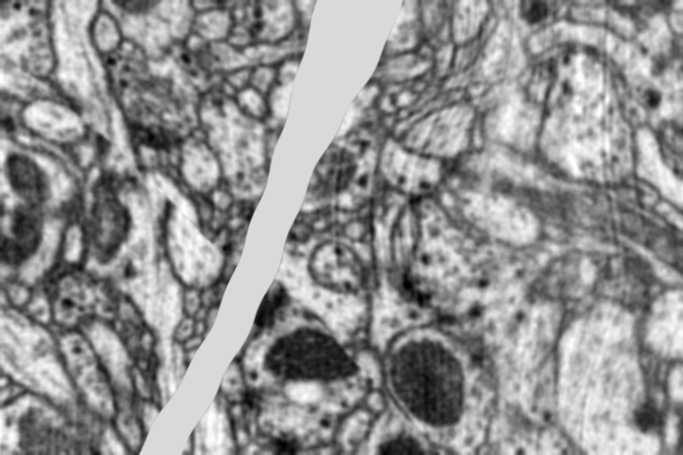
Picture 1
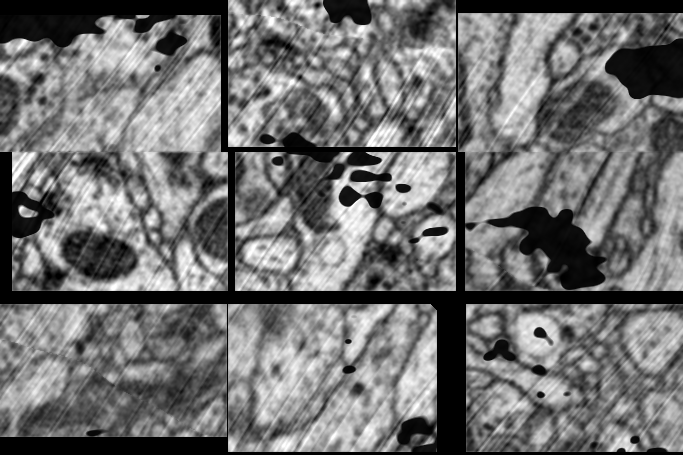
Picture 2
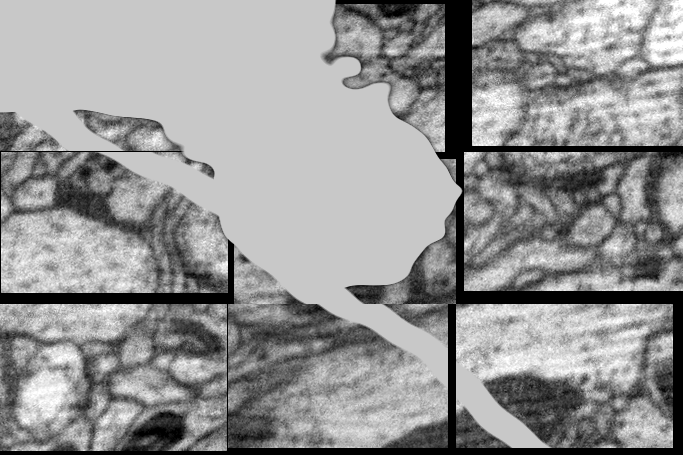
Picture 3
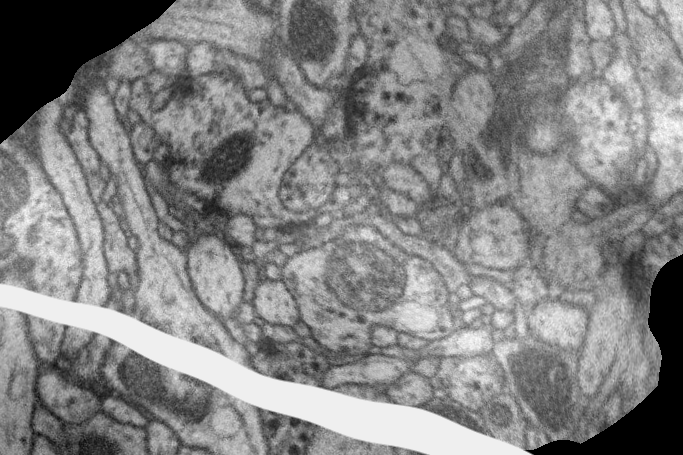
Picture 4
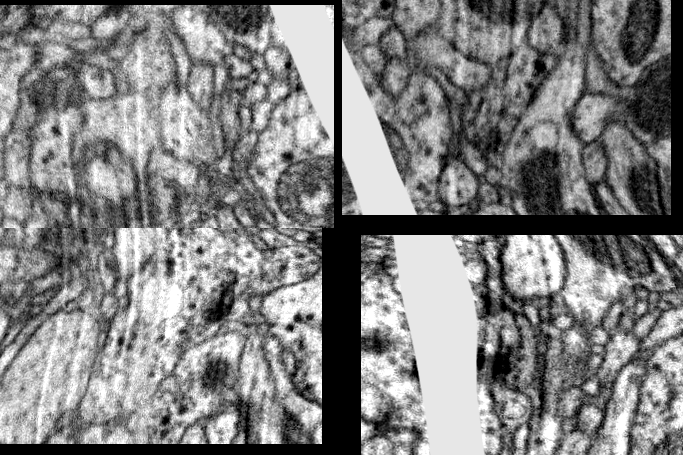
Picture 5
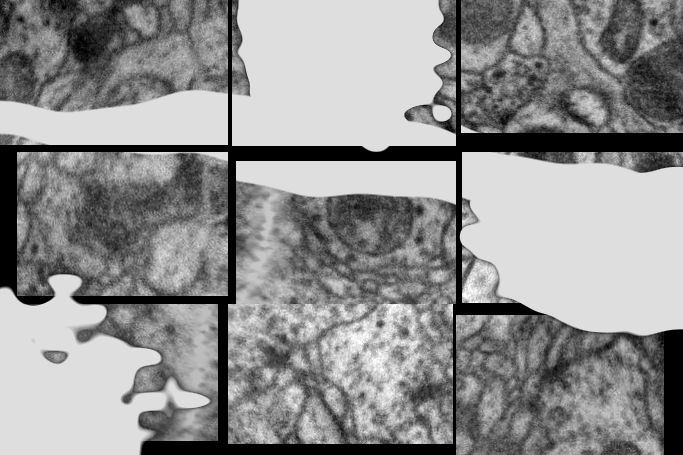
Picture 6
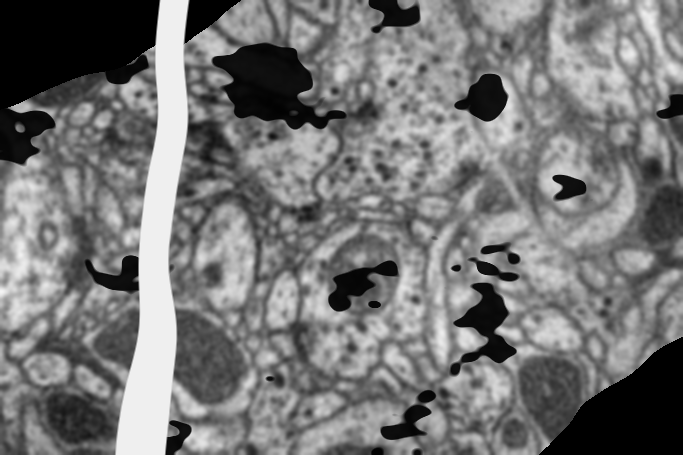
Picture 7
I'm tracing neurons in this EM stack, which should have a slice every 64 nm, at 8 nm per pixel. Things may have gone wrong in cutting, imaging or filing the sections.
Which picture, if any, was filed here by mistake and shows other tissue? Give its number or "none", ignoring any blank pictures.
3

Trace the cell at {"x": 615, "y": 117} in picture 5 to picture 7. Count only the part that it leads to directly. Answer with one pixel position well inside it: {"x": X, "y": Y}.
{"x": 205, "y": 437}

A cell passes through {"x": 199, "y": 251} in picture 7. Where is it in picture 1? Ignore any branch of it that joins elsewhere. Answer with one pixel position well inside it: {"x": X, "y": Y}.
{"x": 197, "y": 253}

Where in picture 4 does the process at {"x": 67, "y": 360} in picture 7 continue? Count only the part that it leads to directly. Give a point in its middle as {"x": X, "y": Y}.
{"x": 76, "y": 404}

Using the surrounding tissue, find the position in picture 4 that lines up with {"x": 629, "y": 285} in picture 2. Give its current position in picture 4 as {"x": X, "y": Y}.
{"x": 148, "y": 296}

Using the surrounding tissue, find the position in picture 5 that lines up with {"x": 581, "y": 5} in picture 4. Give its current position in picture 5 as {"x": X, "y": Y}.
{"x": 3, "y": 247}

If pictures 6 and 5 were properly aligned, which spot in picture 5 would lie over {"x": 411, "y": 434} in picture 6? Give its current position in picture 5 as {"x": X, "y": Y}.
{"x": 411, "y": 411}

